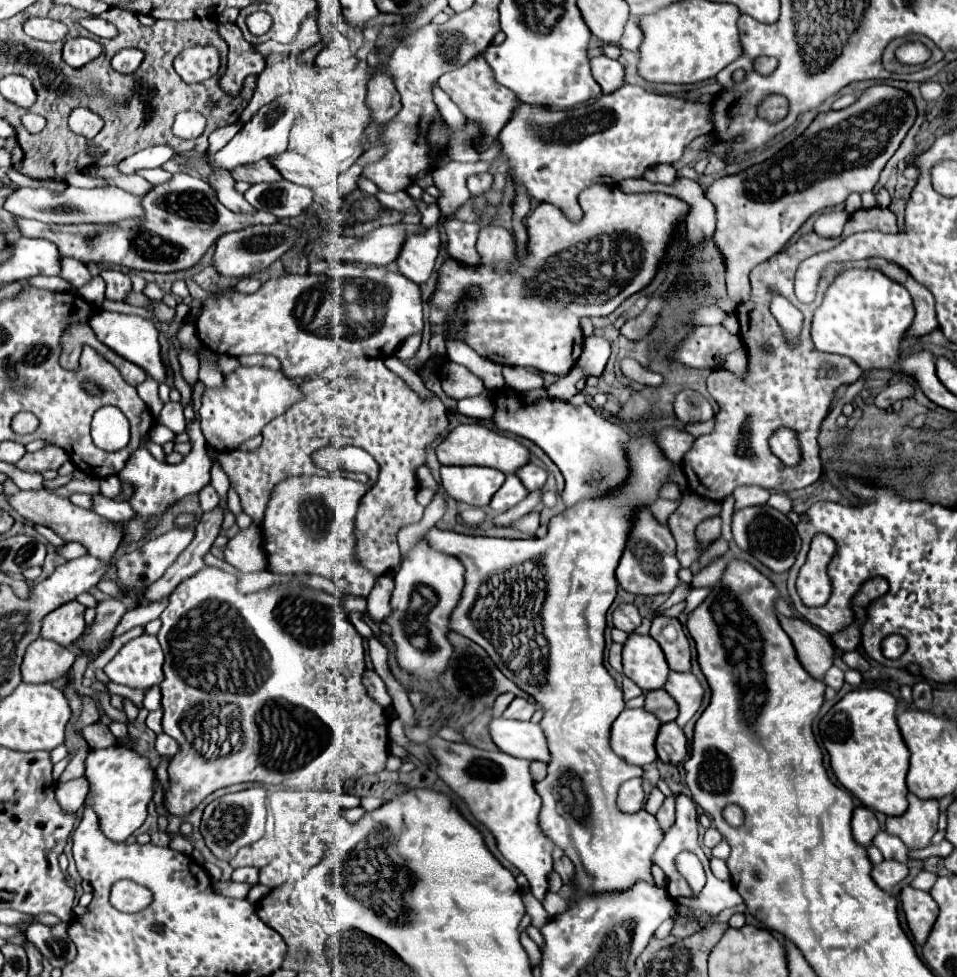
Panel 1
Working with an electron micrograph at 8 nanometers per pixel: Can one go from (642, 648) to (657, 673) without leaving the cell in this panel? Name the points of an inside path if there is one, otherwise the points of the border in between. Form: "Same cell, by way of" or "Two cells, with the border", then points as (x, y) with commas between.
Same cell, by way of (659, 666)

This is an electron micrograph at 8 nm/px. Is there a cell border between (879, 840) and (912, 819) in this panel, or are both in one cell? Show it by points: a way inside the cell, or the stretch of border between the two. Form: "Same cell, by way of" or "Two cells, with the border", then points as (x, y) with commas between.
Two cells, with the border (885, 830), (889, 834), (900, 838), (900, 841), (903, 841), (903, 844), (910, 851)

